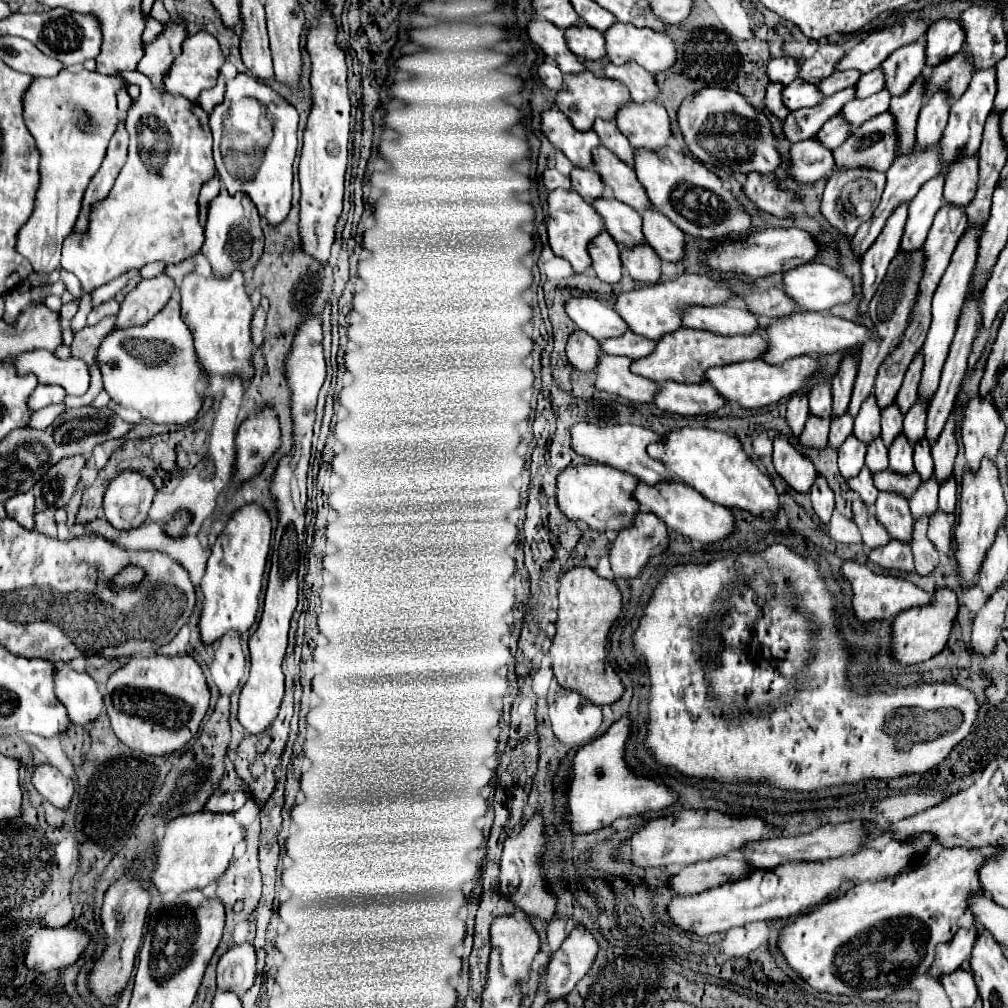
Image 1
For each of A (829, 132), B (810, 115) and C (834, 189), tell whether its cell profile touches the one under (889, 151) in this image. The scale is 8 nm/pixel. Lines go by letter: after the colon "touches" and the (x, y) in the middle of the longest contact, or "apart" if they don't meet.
A: touches (845, 141)
B: apart
C: touches (862, 165)

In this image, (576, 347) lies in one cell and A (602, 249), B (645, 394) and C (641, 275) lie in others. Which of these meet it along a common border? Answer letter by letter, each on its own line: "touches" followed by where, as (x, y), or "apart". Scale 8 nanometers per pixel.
A: apart
B: touches (598, 361)
C: apart

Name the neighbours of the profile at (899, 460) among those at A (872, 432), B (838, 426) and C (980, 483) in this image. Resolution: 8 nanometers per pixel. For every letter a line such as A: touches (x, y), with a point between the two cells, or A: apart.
A: apart
B: apart
C: apart

